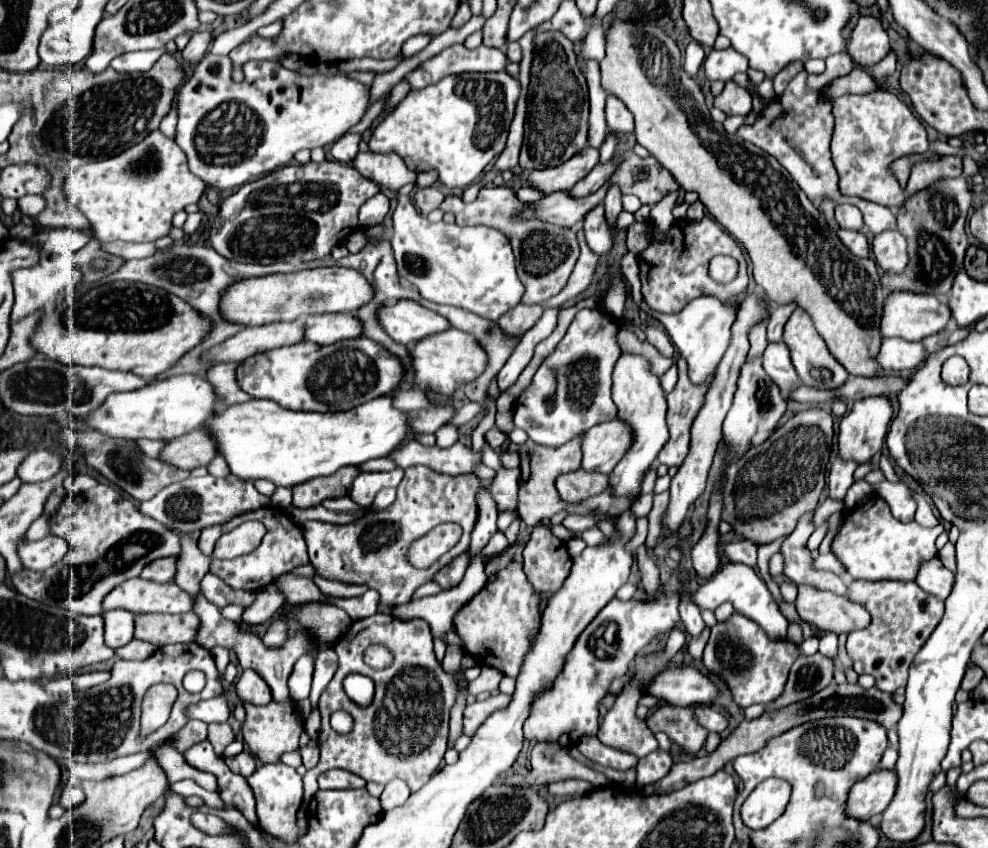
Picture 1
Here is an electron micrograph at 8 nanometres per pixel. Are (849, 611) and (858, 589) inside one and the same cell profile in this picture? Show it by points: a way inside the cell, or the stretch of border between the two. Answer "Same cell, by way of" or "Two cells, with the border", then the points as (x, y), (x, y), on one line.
Two cells, with the border (846, 595), (849, 600), (864, 606), (870, 614), (870, 624), (862, 630), (851, 632), (849, 635)

